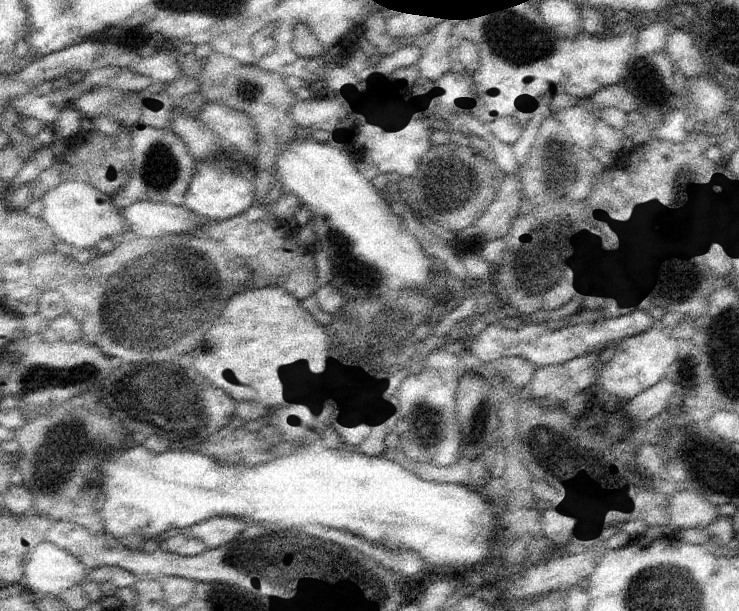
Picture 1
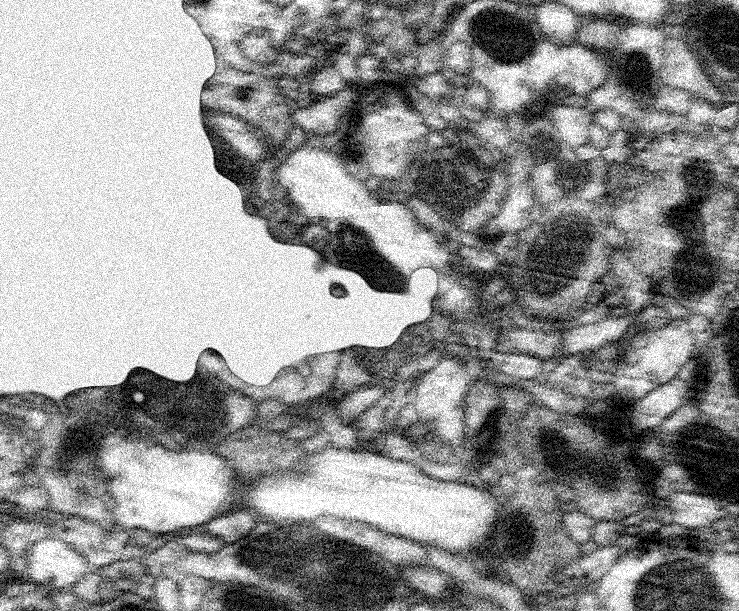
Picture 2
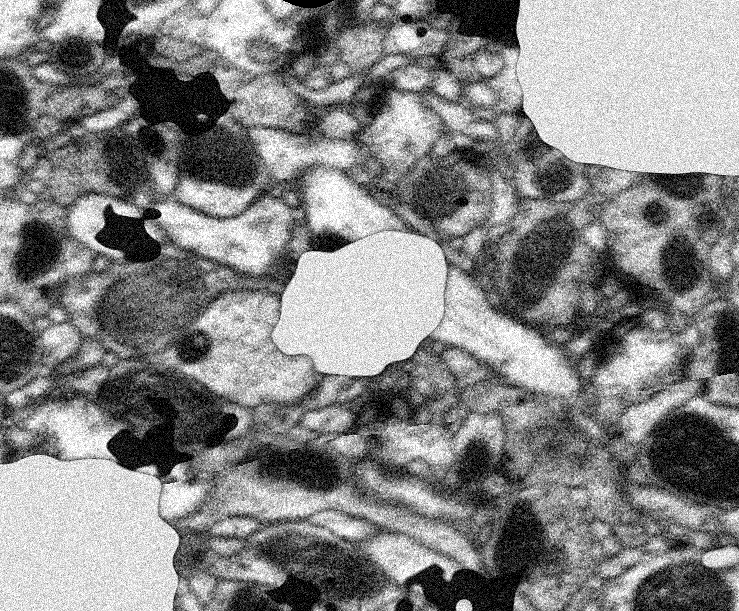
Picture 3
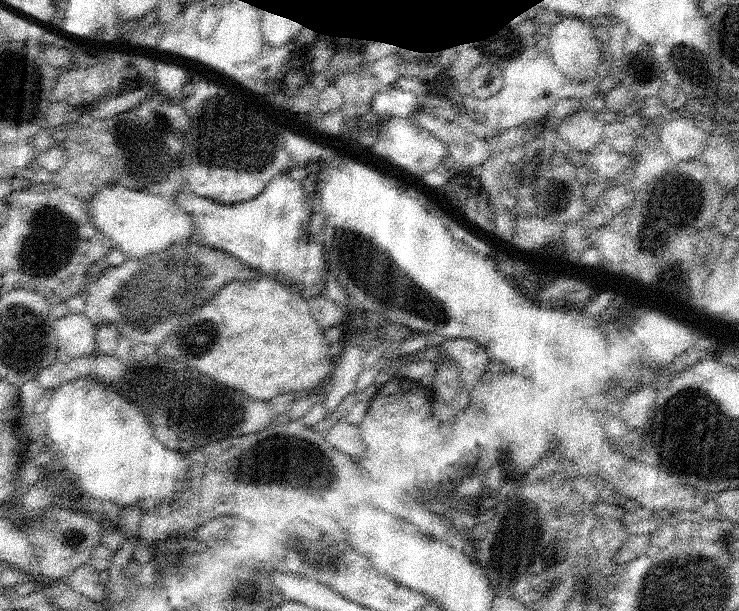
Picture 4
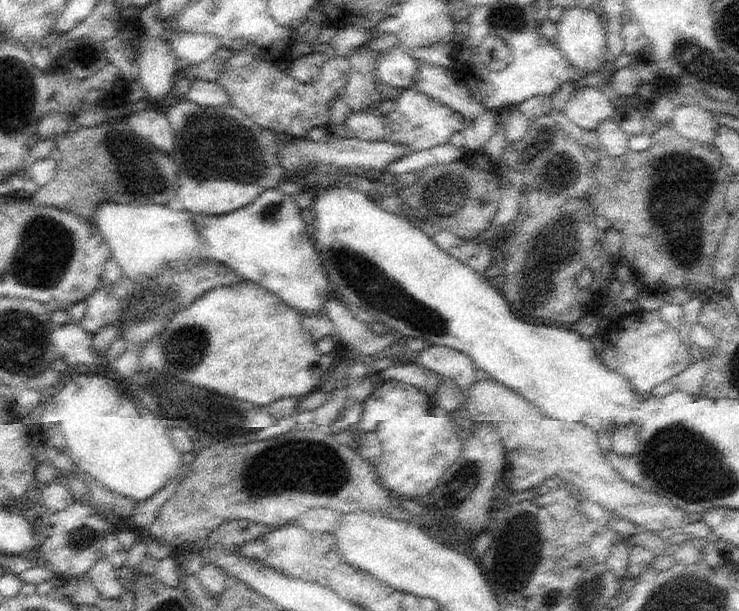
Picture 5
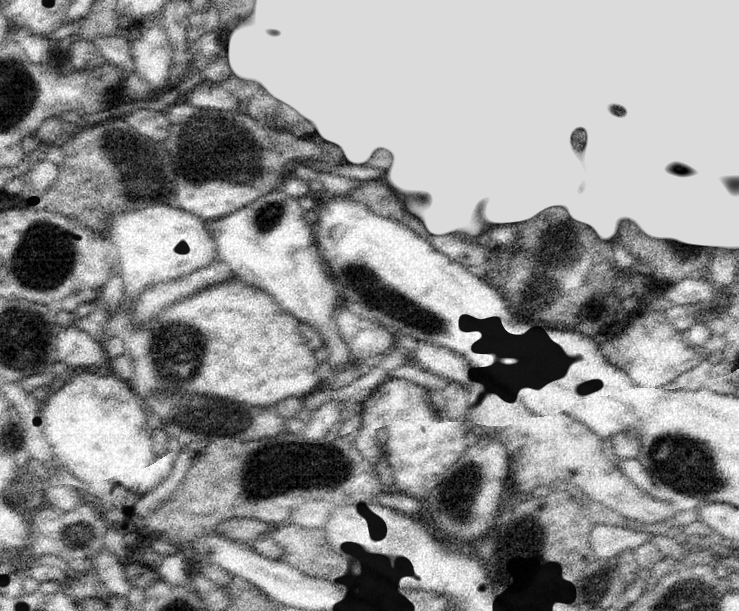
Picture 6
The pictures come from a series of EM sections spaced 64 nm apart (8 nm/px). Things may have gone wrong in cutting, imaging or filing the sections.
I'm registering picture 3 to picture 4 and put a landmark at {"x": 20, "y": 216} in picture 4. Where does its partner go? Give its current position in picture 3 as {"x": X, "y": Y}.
{"x": 9, "y": 227}

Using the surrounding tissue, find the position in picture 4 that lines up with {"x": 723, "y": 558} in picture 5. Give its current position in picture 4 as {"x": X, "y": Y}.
{"x": 725, "y": 541}

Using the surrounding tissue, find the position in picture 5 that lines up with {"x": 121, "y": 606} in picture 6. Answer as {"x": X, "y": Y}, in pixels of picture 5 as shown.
{"x": 119, "y": 608}

